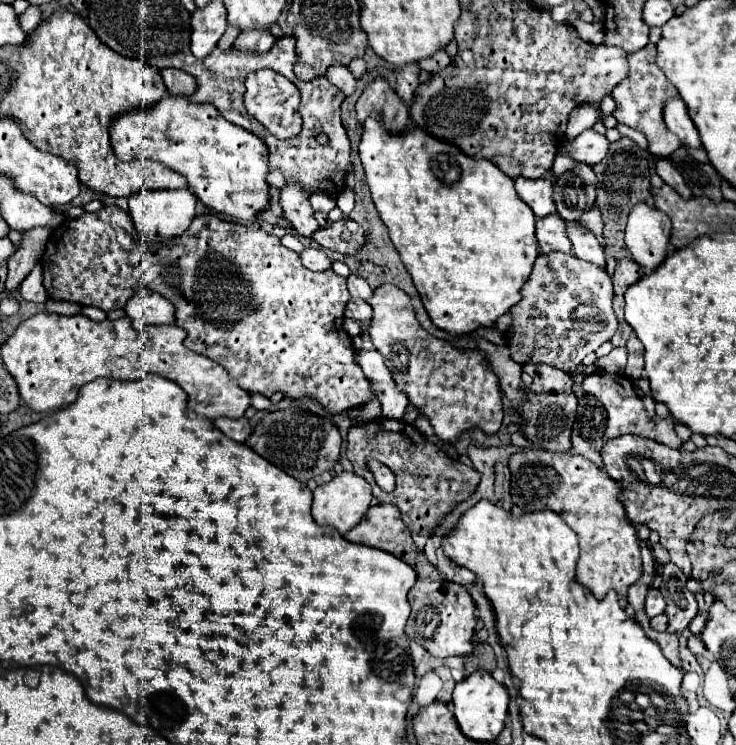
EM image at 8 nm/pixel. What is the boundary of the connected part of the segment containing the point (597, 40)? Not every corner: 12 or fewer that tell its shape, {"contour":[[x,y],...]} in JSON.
{"contour":[[575,21],[575,31],[583,41],[601,45],[603,23]]}

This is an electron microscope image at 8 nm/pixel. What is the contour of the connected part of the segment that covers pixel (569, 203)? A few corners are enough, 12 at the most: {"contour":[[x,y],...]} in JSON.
{"contour":[[577,163],[553,187],[557,215],[577,221],[595,203],[597,177]]}

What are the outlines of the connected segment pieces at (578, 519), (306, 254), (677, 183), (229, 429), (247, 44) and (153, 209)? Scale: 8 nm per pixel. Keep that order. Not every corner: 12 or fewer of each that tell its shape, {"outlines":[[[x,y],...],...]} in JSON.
{"outlines":[[[575,453],[511,455],[513,505],[577,533],[599,601],[641,577],[619,483]],[[307,247],[301,261],[311,271],[331,269],[323,249]],[[669,159],[657,161],[657,175],[683,199],[691,199],[679,171]],[[215,419],[229,439],[245,443],[253,433],[245,419]],[[245,29],[233,49],[269,51],[275,37],[267,29]],[[189,189],[129,197],[143,243],[183,235],[195,219]]]}

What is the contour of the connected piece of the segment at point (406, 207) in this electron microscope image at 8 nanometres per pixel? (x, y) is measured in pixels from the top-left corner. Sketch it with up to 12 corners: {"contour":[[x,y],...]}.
{"contour":[[371,117],[359,157],[431,321],[493,327],[539,257],[491,161]]}

